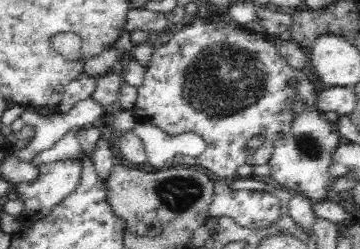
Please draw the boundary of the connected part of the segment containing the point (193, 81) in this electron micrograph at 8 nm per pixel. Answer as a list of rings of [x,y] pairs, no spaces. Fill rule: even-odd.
[[[191,17],[176,28],[167,43],[154,48],[144,81],[137,88],[138,97],[131,109],[136,123],[153,124],[165,133],[178,136],[191,132],[200,135],[206,143],[201,155],[186,156],[177,154],[175,164],[187,163],[209,169],[215,175],[215,189],[209,208],[209,217],[232,217],[243,227],[264,226],[274,222],[280,214],[278,197],[264,191],[234,190],[228,181],[237,178],[241,165],[265,165],[273,157],[275,143],[289,131],[293,121],[292,109],[287,99],[301,96],[307,104],[317,102],[317,89],[309,77],[300,69],[292,68],[280,55],[275,44],[250,31],[237,29],[223,21],[205,17]],[[291,79],[297,85],[291,84]],[[262,137],[260,146],[249,150],[249,141]]]

